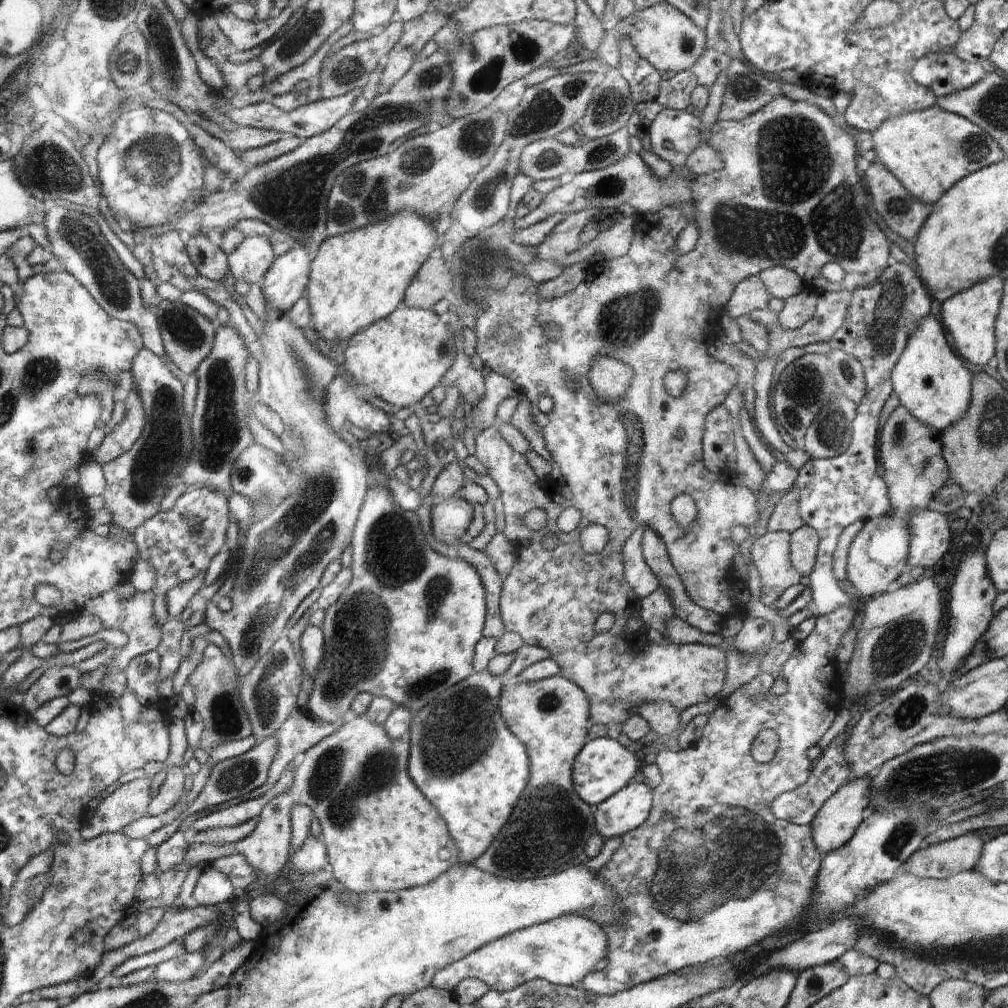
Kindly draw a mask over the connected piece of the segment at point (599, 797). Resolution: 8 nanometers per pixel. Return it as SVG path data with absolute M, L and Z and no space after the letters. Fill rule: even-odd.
M596 738L583 747L583 751L575 760L574 784L576 794L588 805L596 807L608 798L619 793L620 788L628 784L628 780L636 774L638 762L632 751L614 738Z

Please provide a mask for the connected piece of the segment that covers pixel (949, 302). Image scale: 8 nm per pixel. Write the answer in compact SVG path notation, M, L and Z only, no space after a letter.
M988 278L988 282L979 282L970 289L956 293L939 304L939 313L948 333L952 334L953 345L961 358L976 366L986 366L994 356L994 320L999 313L1003 284L1000 278Z

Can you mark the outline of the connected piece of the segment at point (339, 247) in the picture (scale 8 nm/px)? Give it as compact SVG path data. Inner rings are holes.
M401 210L384 218L380 223L327 237L320 245L311 265L310 284L306 295L309 300L312 325L324 340L346 340L354 336L359 328L368 327L376 321L390 316L406 300L406 292L419 270L427 263L436 244L436 232L432 220L412 210Z

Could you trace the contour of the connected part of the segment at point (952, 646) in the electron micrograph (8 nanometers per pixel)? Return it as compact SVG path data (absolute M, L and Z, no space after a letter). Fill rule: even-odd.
M968 550L958 566L952 590L950 590L950 620L946 646L944 646L944 666L940 668L942 684L952 679L952 672L960 668L960 662L972 652L983 638L994 620L994 603L1000 593L990 578L990 571L987 569L987 558L983 550Z

